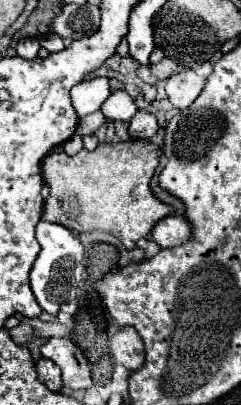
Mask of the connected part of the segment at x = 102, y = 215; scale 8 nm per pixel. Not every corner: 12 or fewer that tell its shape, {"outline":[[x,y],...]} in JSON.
{"outline":[[142,139],[50,151],[42,219],[126,249],[174,211]]}

